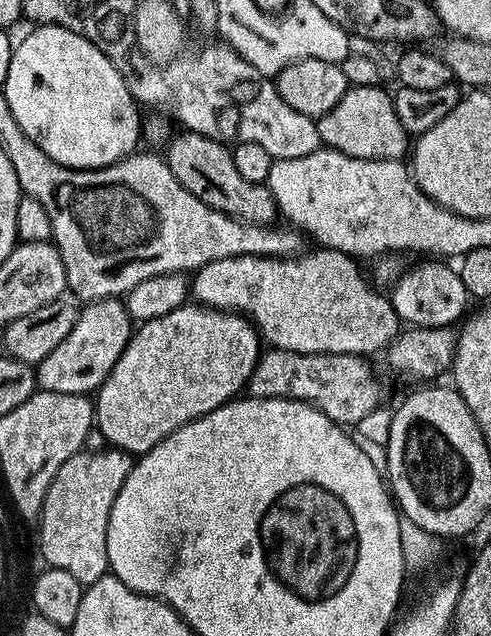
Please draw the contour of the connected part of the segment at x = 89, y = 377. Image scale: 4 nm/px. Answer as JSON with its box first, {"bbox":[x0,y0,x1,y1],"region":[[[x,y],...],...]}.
{"bbox":[36,299,135,395],"region":[[[94,299],[86,302],[77,312],[75,326],[56,349],[51,349],[41,363],[36,364],[37,386],[51,393],[89,395],[103,385],[103,381],[115,369],[115,361],[123,353],[133,334],[135,324],[129,318],[124,302],[116,299]]]}

